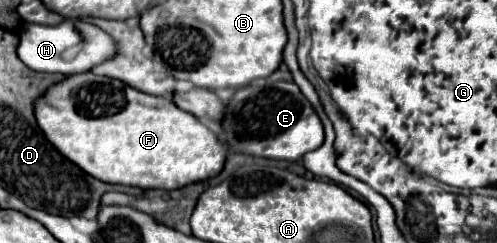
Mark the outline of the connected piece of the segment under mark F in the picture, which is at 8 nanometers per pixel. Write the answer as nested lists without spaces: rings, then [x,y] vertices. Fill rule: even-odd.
[[[92,72],[72,74],[64,82],[48,88],[48,92],[36,100],[36,120],[58,152],[90,176],[108,184],[136,186],[142,190],[176,190],[214,178],[224,170],[228,152],[228,146],[220,142],[208,126],[190,112],[180,110],[170,96],[152,96],[120,80],[96,76]]]

